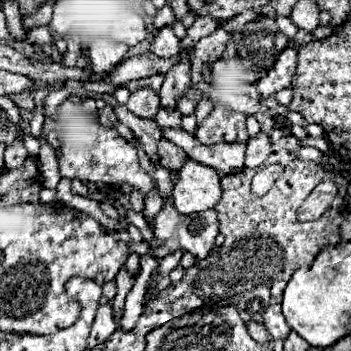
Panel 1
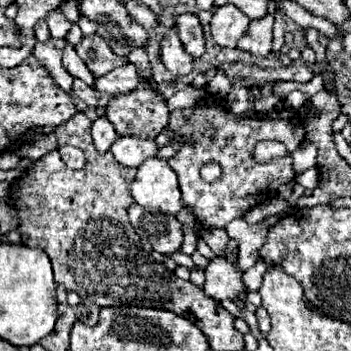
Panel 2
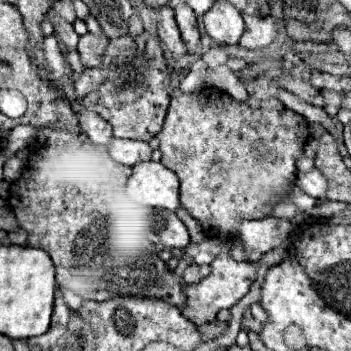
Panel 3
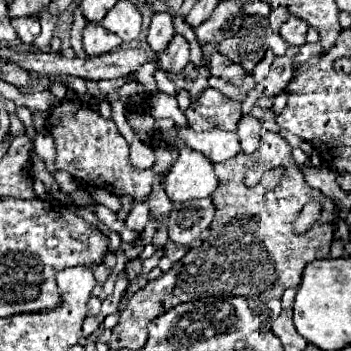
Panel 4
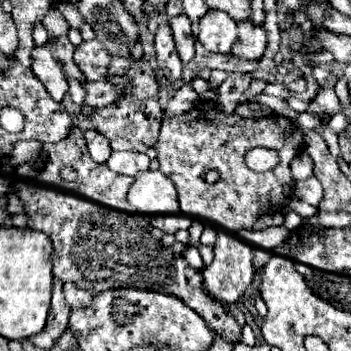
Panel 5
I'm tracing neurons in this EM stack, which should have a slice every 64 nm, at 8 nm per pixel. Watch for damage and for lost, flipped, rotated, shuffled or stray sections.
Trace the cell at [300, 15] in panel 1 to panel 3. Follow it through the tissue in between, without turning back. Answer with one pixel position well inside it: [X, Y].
[63, 6]

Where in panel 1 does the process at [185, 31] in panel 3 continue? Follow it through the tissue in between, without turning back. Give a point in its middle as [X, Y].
[165, 44]

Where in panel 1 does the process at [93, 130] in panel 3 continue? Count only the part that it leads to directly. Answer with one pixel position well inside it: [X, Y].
[257, 147]

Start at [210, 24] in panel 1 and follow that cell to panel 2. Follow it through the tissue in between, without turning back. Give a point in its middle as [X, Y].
[147, 19]

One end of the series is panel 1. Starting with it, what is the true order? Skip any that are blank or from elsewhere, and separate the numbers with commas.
1, 4, 2, 5, 3

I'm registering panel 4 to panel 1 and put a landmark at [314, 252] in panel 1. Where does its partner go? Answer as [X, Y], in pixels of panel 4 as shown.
[306, 268]

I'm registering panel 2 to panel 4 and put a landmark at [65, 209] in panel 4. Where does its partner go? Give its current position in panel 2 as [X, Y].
[284, 216]

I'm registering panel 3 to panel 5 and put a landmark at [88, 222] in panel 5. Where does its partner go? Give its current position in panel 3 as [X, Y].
[85, 237]

